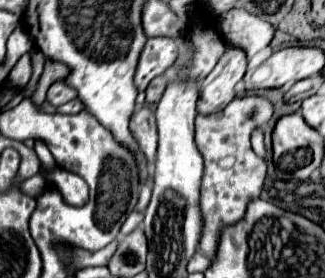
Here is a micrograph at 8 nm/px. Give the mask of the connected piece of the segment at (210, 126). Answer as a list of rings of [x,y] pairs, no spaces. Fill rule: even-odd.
[[[242,97],[228,103],[222,111],[212,115],[198,115],[196,117],[196,145],[200,147],[200,153],[204,155],[204,179],[200,185],[200,215],[204,219],[204,231],[196,253],[206,256],[208,259],[214,257],[216,245],[218,245],[218,233],[226,225],[234,225],[244,217],[246,205],[250,199],[258,197],[264,185],[266,177],[266,163],[252,151],[250,147],[250,133],[254,127],[264,125],[272,117],[272,103],[264,97]]]

